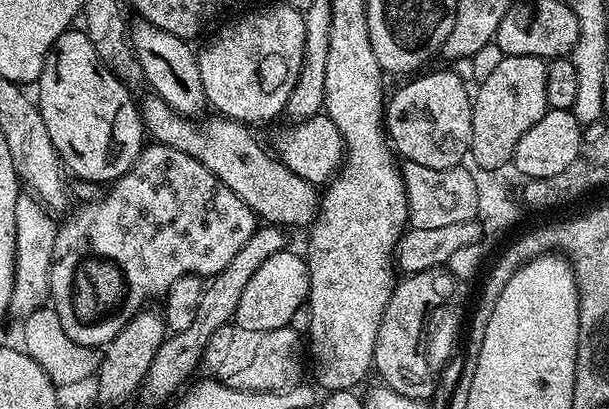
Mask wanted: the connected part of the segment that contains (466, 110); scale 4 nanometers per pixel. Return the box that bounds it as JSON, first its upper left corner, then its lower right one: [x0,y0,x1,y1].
[384,72,472,170]

